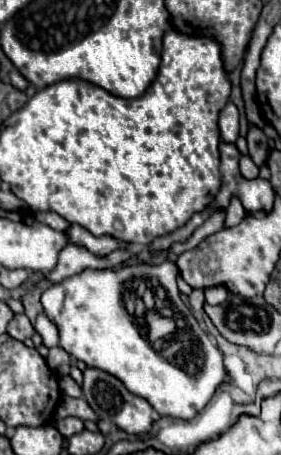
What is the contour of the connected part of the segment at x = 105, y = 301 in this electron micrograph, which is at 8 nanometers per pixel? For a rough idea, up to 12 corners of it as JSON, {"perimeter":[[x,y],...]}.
{"perimeter":[[83,269],[41,305],[73,359],[161,415],[193,419],[227,377],[195,317],[165,351],[123,303],[123,271]]}

